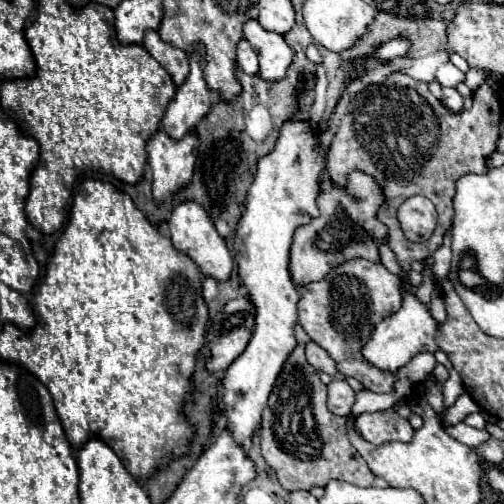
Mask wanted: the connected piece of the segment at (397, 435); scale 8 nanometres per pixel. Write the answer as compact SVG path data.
M393 408L376 414L360 414L356 418L356 428L368 442L376 446L394 440L410 442L414 436L414 428L410 426L410 422L406 418L401 418Z

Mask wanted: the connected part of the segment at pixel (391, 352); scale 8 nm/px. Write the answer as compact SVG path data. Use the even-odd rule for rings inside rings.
M402 286L402 308L394 314L390 314L388 318L384 318L372 338L368 340L368 344L362 348L362 354L366 356L368 362L372 362L376 368L380 370L398 370L402 366L406 366L416 354L420 352L434 352L438 350L434 334L438 330L438 322L434 320L434 316L430 314L428 306L422 304L416 294L408 292Z

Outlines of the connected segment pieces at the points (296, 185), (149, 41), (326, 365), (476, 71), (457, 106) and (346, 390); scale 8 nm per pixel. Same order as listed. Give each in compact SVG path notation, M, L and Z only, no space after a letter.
M286 122L280 130L280 138L276 142L276 148L264 156L258 162L258 172L256 178L248 190L248 200L244 206L244 214L238 222L236 236L234 236L234 250L236 250L236 262L238 262L238 276L242 284L248 288L250 300L256 306L256 328L252 334L252 340L248 342L246 350L234 360L234 364L226 370L222 378L222 410L228 416L228 430L234 434L236 442L248 440L256 426L260 424L262 410L268 402L268 396L274 388L274 382L288 358L288 354L296 348L296 338L294 338L294 326L296 326L296 304L300 300L300 290L292 282L288 264L290 264L290 244L294 230L312 218L318 216L316 208L316 196L320 192L320 172L326 168L326 154L318 152L320 140L316 132L312 132L308 122Z
M148 30L144 36L142 46L150 52L150 56L172 76L176 86L182 86L182 82L188 78L188 56L186 52L162 42L156 30Z
M308 342L308 344L306 344L306 358L308 358L308 362L310 362L314 368L318 368L320 372L330 374L332 378L338 376L338 370L336 370L334 360L332 360L332 358L328 356L328 352L326 352L324 348L320 348L316 342Z
M470 68L466 73L465 84L473 91L475 91L485 80L488 71L481 68Z
M442 88L442 102L450 112L462 110L462 96L458 94L456 88Z
M336 378L328 384L328 410L336 416L348 416L354 404L354 390L342 380Z

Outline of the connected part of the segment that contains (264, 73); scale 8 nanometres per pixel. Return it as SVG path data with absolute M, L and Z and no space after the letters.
M248 20L244 24L244 38L260 58L260 78L266 82L282 80L294 56L294 50L284 42L284 38L280 34L266 32L256 20Z

